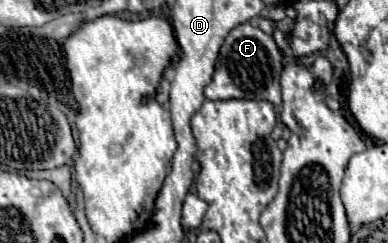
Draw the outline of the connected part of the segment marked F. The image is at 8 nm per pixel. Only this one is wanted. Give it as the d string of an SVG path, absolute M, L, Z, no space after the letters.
M242 23L234 27L220 49L212 81L204 87L206 99L258 99L268 101L274 107L282 105L280 97L280 73L284 69L282 53L276 47L272 35L264 33L256 23Z

